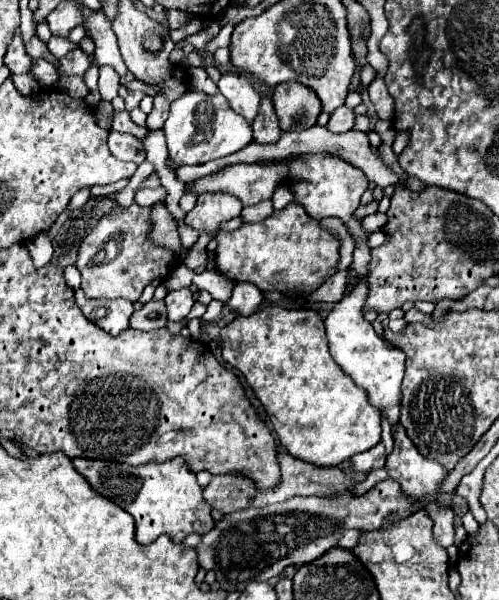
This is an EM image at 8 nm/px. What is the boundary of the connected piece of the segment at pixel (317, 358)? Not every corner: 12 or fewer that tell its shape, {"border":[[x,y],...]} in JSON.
{"border":[[314,310],[220,332],[290,456],[338,466],[382,440]]}

